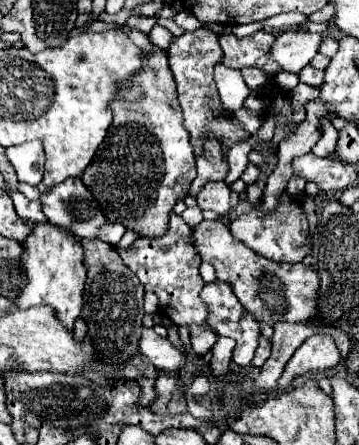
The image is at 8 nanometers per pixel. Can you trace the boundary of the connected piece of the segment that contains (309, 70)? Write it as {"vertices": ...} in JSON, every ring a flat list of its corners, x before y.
{"vertices":[[305,66,299,74,299,80,303,82,303,84,307,84,307,86,321,86,323,84,323,76,325,76,325,72,323,70,317,70,317,68,313,68,313,66]]}

